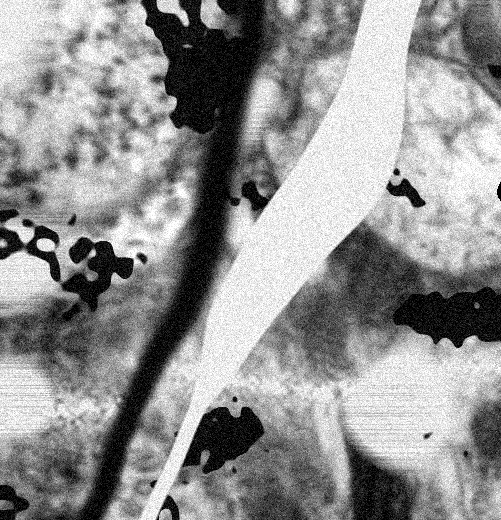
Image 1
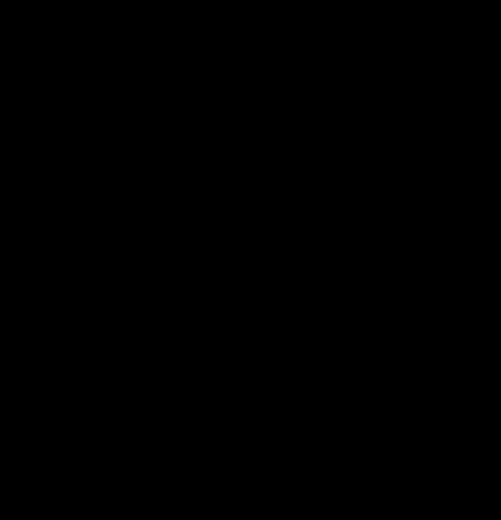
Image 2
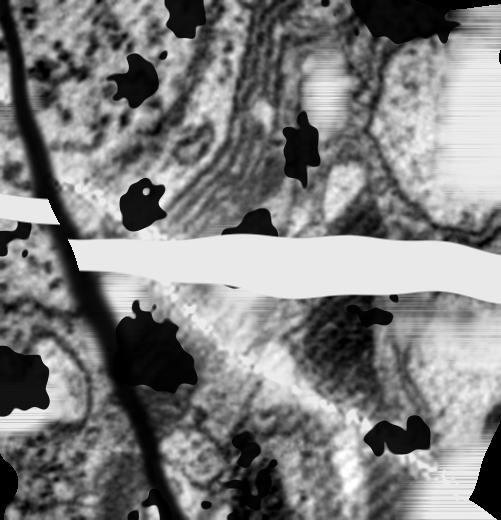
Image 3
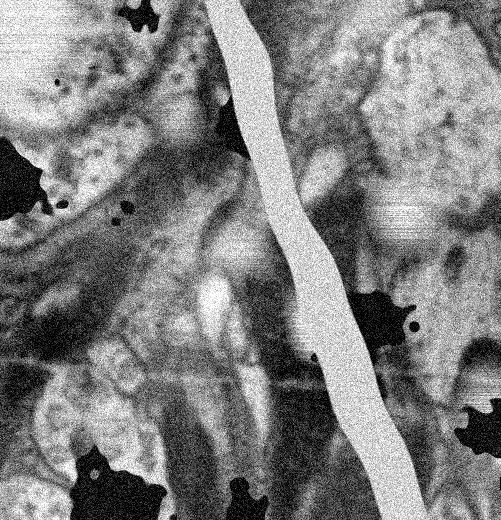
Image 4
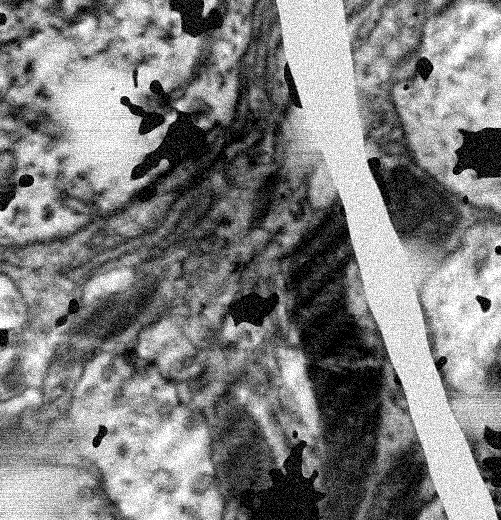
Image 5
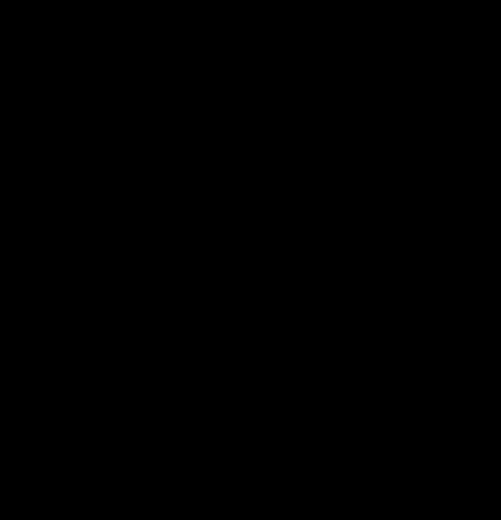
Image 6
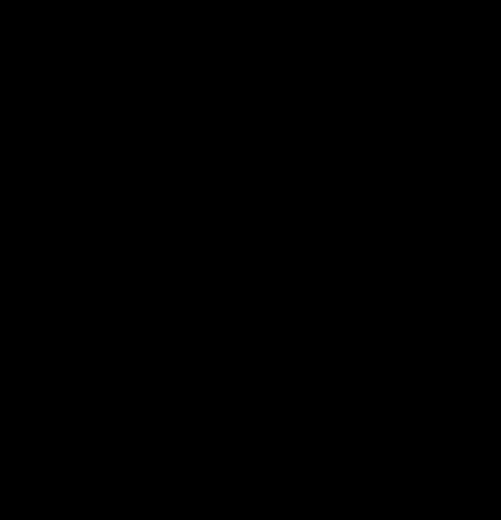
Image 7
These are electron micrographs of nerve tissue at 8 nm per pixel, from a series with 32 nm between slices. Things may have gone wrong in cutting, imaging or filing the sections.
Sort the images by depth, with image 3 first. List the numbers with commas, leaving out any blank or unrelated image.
3, 4, 5, 1

